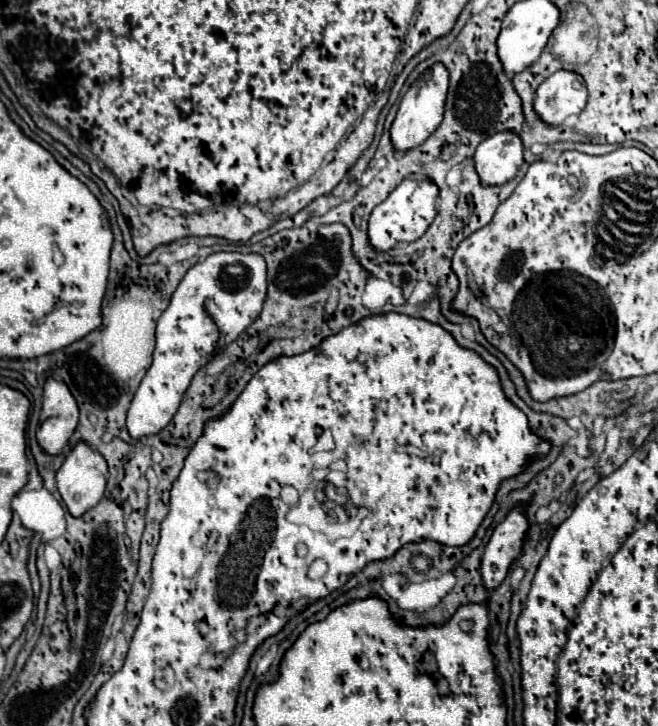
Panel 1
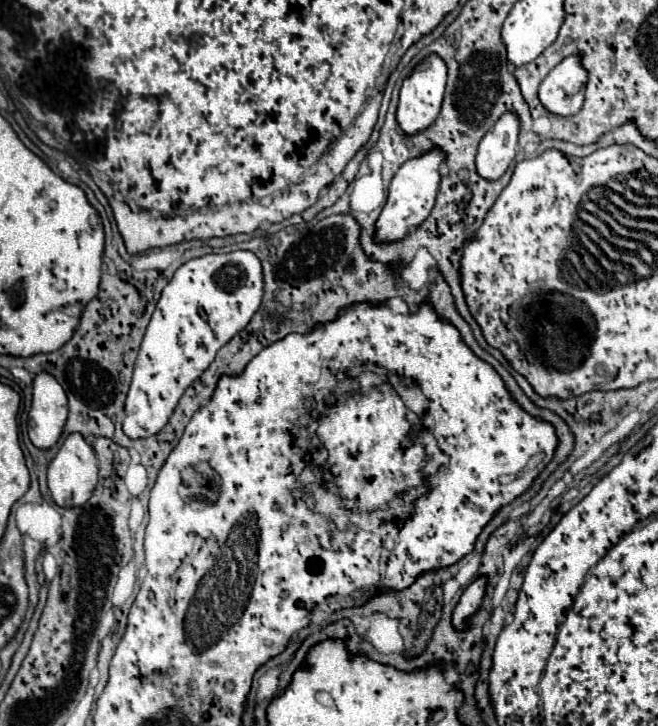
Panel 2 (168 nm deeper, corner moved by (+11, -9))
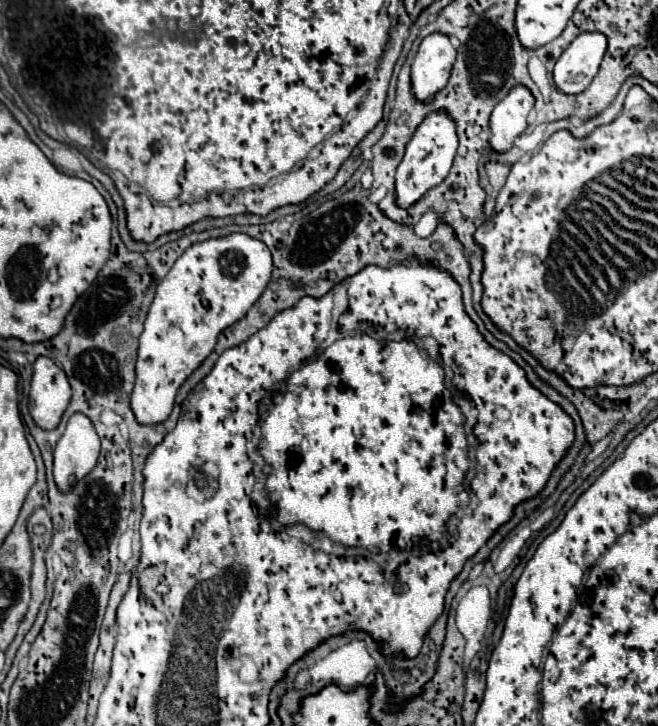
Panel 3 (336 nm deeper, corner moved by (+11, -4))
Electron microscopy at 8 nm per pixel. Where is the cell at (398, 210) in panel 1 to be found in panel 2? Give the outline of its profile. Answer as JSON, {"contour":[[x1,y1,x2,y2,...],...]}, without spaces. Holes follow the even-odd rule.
{"contour":[[431,149,429,153,421,155,421,157,415,157,415,159,409,159,393,177,391,185,389,185,389,197,387,197,387,203,375,223,375,241,377,243,395,243,395,241,401,241,409,229,413,227,419,227,433,211,433,205,435,205,435,197,437,197,437,191,439,191,439,181,441,181,441,175,439,175,439,167,443,165,443,153,441,149]]}

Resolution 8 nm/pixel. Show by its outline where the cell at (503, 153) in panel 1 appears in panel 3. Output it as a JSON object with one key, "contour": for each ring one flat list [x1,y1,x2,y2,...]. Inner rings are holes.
{"contour":[[513,86,509,94,495,106,491,114,491,148,505,152,513,146,513,140,527,128,527,116,535,104,535,98,527,86]]}

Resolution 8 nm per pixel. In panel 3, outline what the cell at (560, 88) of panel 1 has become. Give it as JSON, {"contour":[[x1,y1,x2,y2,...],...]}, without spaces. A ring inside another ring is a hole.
{"contour":[[601,32,579,34,555,64,553,80,565,94,583,92,595,78,607,52,607,38]]}

